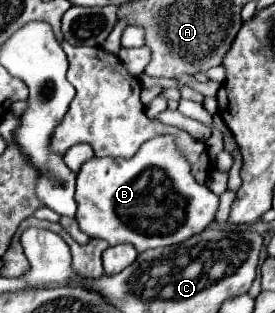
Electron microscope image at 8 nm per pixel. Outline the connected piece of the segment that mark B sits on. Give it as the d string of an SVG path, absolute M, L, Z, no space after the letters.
M156 136L140 146L140 150L132 158L90 158L82 164L76 178L76 194L74 200L78 204L76 220L80 230L90 238L102 238L108 244L132 244L138 252L172 246L188 240L194 234L200 234L212 220L218 210L218 196L208 190L208 186L194 180L190 174L190 164L184 154L178 150L174 136Z

